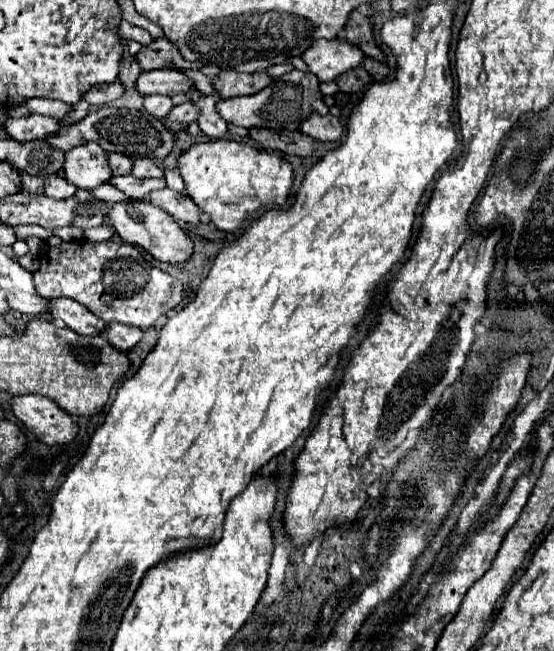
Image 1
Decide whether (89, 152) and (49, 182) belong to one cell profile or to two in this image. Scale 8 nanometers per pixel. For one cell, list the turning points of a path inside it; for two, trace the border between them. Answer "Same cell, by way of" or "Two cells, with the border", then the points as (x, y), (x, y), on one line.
Two cells, with the border (66, 178), (66, 181), (68, 181), (68, 183), (71, 183), (72, 185), (75, 185), (78, 191)

